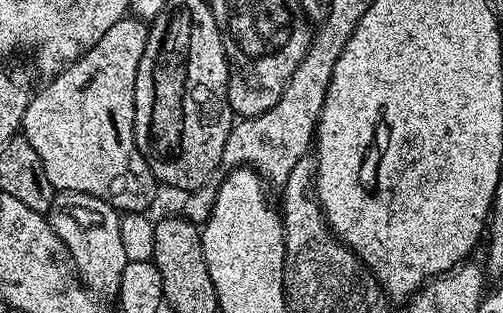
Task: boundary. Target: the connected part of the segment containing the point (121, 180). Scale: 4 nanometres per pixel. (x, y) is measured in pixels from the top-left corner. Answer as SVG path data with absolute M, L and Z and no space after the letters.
M126 16L90 51L51 78L41 93L33 92L22 136L38 151L53 189L94 195L124 213L151 210L158 182L136 146L134 107L138 63L142 63L147 42L148 25L135 16Z

